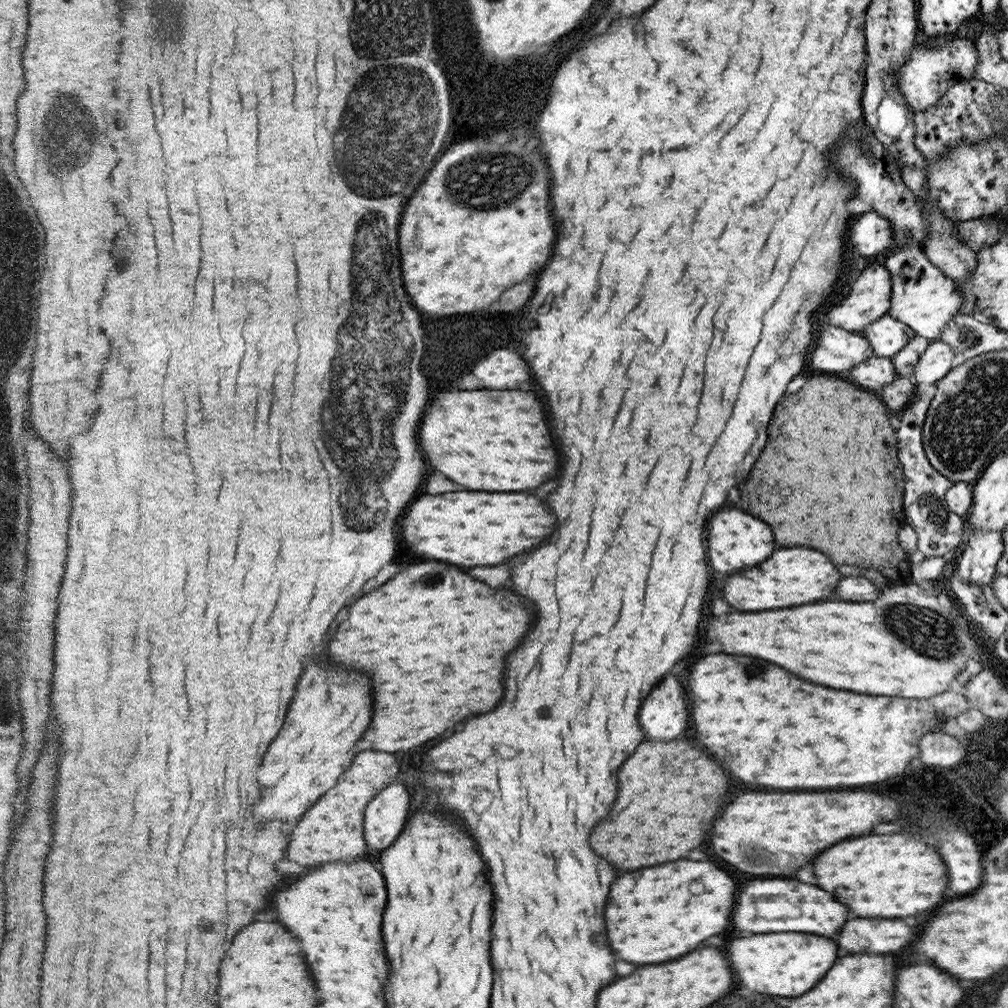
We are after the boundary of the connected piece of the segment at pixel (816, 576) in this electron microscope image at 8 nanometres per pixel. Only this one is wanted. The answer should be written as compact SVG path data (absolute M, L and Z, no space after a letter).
M798 546L778 550L778 554L770 558L770 562L762 562L762 566L754 566L750 570L742 570L742 574L730 576L724 584L724 598L730 606L744 612L774 610L830 600L834 596L838 582L840 574L826 554L806 546Z

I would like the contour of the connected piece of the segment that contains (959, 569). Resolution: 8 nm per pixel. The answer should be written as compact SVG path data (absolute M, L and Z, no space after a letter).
M968 531L967 543L956 558L954 574L967 583L990 585L996 566L1002 558L1004 542L1001 532Z

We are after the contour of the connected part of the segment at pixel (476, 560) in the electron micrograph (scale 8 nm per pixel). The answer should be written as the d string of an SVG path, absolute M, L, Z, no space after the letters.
M448 492L440 496L420 496L402 520L402 538L410 548L430 560L442 560L462 566L494 566L510 560L512 556L538 546L548 532L554 532L556 516L554 512L536 496L530 494L510 494L510 492Z

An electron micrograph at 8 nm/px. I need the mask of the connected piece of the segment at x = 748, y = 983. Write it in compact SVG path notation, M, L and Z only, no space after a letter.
M798 932L734 938L726 954L730 954L730 962L734 962L734 970L738 970L738 982L744 988L784 998L802 996L810 988L814 988L838 958L838 950L832 940Z

